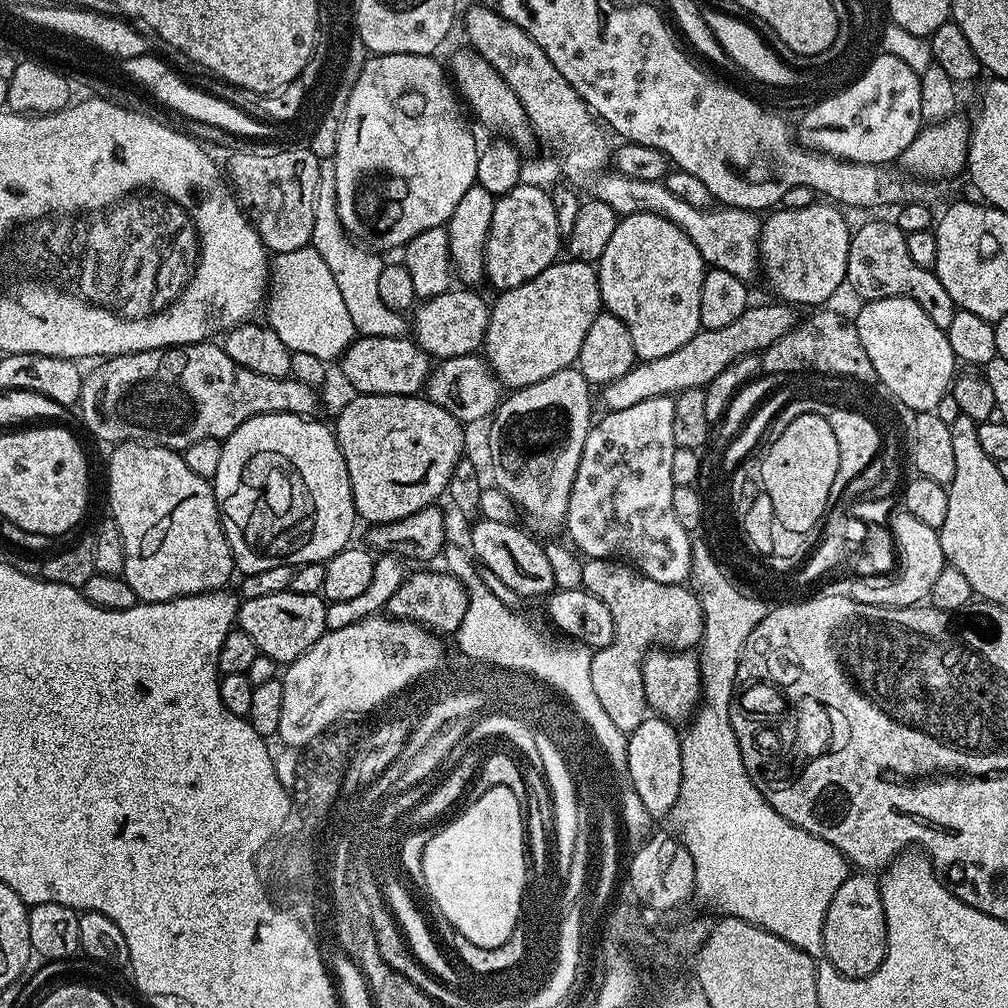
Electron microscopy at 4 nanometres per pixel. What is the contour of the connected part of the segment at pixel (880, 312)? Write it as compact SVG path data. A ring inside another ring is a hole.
M910 298L869 300L859 306L860 313L854 316L858 338L862 338L862 346L866 346L866 355L874 362L878 377L916 413L935 410L938 402L949 395L958 372L958 361L954 350L950 350L947 331L934 326L926 310Z

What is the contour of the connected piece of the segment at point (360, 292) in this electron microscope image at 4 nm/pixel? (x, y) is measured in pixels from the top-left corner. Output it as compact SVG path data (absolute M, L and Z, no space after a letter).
M335 159L321 160L318 170L318 194L314 202L314 234L312 235L311 245L316 248L318 254L322 256L330 271L334 274L334 279L338 282L338 289L342 293L343 301L346 302L347 311L350 313L351 321L356 327L357 333L361 336L373 336L374 338L394 338L404 336L409 331L410 324L406 319L405 313L390 310L382 302L378 294L378 277L382 274L385 261L379 260L375 251L361 246L357 241L349 236L338 218L338 202L336 201L336 162Z

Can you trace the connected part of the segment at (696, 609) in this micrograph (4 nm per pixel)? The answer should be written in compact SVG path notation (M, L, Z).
M589 560L583 561L584 565L580 568L580 580L579 583L582 588L592 594L595 598L603 603L610 610L610 615L613 618L613 640L605 648L595 649L596 660L592 664L592 682L596 687L596 697L598 703L602 705L602 710L606 710L606 713L610 716L610 722L614 722L618 726L618 730L622 730L625 734L629 734L638 729L639 724L649 715L650 709L648 706L648 699L644 693L643 687L638 686L638 665L643 661L646 653L649 650L655 649L657 646L671 646L676 650L690 650L696 645L699 645L704 638L704 611L700 605L700 597L692 591L691 587L684 584L667 584L666 582L654 582L654 578L649 576L643 576L642 573L636 571L630 564L623 563L619 560Z

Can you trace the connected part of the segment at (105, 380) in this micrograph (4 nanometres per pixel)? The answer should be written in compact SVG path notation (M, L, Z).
M205 342L202 344L179 344L173 348L159 348L158 350L142 350L134 354L122 354L121 356L107 357L92 373L84 376L84 385L80 391L78 401L78 409L80 408L80 416L84 419L84 424L97 436L100 440L109 440L109 445L125 444L127 440L138 440L146 444L157 444L163 448L169 448L175 452L183 453L186 446L194 446L194 442L202 442L202 438L214 438L218 441L225 441L229 434L234 430L238 430L238 426L242 426L242 422L246 422L255 416L262 414L278 414L285 412L286 414L294 414L295 416L311 417L312 412L316 408L317 389L306 386L306 382L298 382L291 378L279 376L278 378L270 378L266 374L254 374L254 370L246 370L246 366L238 366L238 362L234 362L234 358L230 358L225 354L223 347L216 342Z

